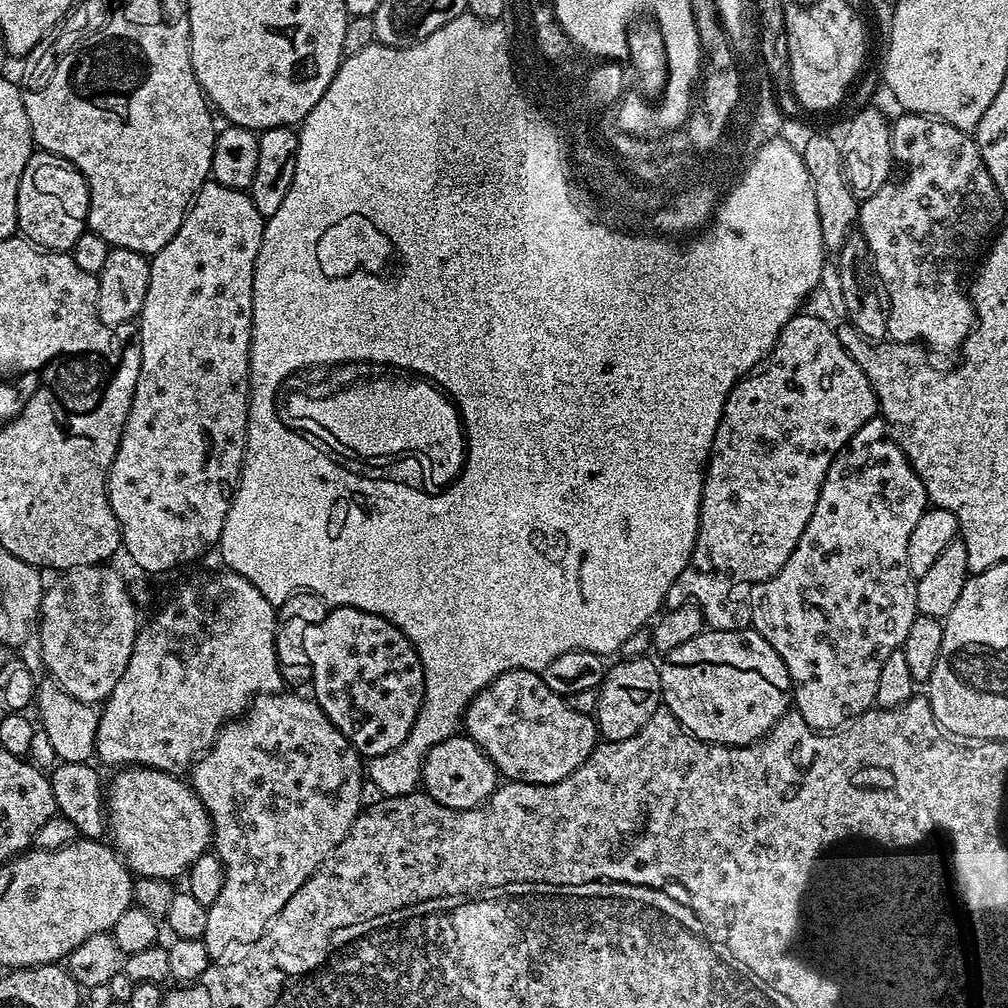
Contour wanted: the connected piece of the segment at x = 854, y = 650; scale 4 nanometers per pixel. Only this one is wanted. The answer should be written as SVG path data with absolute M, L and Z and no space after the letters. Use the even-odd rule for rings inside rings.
M875 418L868 420L852 437L832 460L829 472L822 482L822 490L818 494L818 502L814 506L814 514L810 514L810 522L806 522L806 530L802 530L802 538L798 538L798 546L786 558L782 570L774 574L768 580L762 580L759 584L751 585L747 607L750 609L751 627L782 658L786 670L792 679L791 699L794 701L795 711L802 714L802 718L810 728L817 730L836 730L855 720L876 702L878 690L878 674L882 674L882 662L890 658L894 651L903 649L906 633L910 626L914 626L916 617L916 582L917 577L910 574L910 566L906 566L906 546L910 542L910 533L914 531L918 518L922 518L924 509L929 507L930 501L918 474L910 466L910 462L904 456L895 440L892 439L883 419Z

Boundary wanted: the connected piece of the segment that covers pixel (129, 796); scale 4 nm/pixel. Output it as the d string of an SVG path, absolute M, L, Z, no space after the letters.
M124 766L117 772L120 773L112 781L107 781L106 784L106 832L108 836L112 835L112 840L110 839L111 847L119 853L124 863L128 865L129 869L137 877L153 876L154 878L162 878L163 880L170 881L175 881L177 879L176 876L183 877L188 869L191 868L193 862L201 854L209 851L212 843L212 818L204 808L203 802L197 798L195 792L192 791L191 787L185 781L184 784L180 781L183 779L179 775L170 772L160 772L156 768L142 768L139 766Z

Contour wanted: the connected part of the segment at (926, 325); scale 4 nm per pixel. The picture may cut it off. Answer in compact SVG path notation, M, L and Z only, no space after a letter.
M900 114L897 120L891 121L891 126L893 161L908 169L897 184L882 185L878 194L863 201L858 208L858 230L868 243L870 264L875 279L876 276L880 279L882 292L884 287L888 336L899 344L919 342L933 353L952 352L955 348L957 351L974 327L974 309L965 285L964 288L960 285L959 264L967 256L974 255L980 243L997 231L996 223L1006 202L1001 198L994 178L990 178L990 170L986 170L982 154L969 133L935 116L919 114Z

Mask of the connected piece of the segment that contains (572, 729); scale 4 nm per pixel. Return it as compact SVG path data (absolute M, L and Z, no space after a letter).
M510 670L509 672L503 672L493 684L487 684L487 686L468 703L468 709L464 711L462 728L466 735L489 756L492 760L492 765L496 767L497 773L499 773L501 777L507 778L509 781L517 780L523 784L553 784L562 778L566 778L571 772L578 770L578 766L582 766L582 762L586 762L586 758L594 751L598 743L595 719L586 714L578 714L578 710L570 710L567 699L558 694L554 694L554 690L550 690L550 686L546 686L546 682L541 673L531 672L530 670Z

